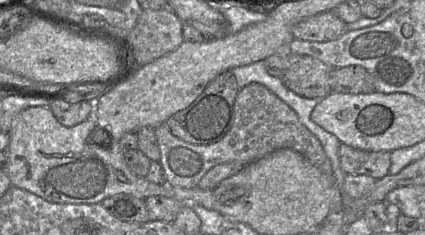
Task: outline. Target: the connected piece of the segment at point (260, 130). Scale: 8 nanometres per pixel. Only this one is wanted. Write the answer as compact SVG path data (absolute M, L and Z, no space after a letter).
M251 83L239 90L234 102L233 124L226 135L215 143L200 145L185 142L174 136L165 123L156 126L154 132L166 182L185 189L197 187L205 173L216 165L230 162L247 165L283 148L299 152L326 175L333 172L318 138L301 123L293 109L259 83Z

